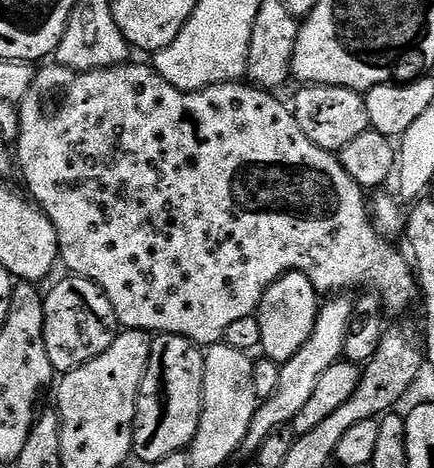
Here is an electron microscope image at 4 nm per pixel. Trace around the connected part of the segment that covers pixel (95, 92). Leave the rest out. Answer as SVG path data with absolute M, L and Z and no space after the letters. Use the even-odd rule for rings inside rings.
M47 64L42 68L36 69L35 79L29 88L29 92L25 92L25 100L18 103L19 111L19 140L17 143L17 166L21 171L23 169L23 182L26 193L42 208L49 216L49 220L53 220L53 228L57 228L57 240L59 241L59 257L62 265L67 265L72 275L80 278L88 278L93 284L97 284L97 288L101 288L101 292L105 292L105 296L109 300L109 304L113 304L113 312L117 316L120 327L128 330L146 330L148 334L154 336L156 334L176 334L177 336L185 336L196 346L206 348L208 346L218 346L223 342L225 332L237 320L245 320L245 316L255 314L259 308L259 301L265 296L265 292L272 284L284 274L291 274L295 270L300 270L305 276L309 276L309 280L313 284L313 288L319 291L320 295L331 296L336 292L349 292L353 286L363 286L370 288L378 293L383 300L383 305L388 311L391 310L395 314L399 314L402 310L407 309L411 301L416 301L417 298L417 275L413 269L412 263L406 257L402 258L393 247L390 246L390 241L384 240L384 237L379 234L373 221L372 211L369 209L369 198L362 186L357 185L353 180L353 176L349 176L349 172L345 172L343 165L339 163L338 157L332 151L325 148L317 148L317 144L313 144L313 140L309 140L309 136L305 136L305 132L301 132L301 124L297 124L292 107L287 106L283 102L278 102L275 99L274 93L261 90L257 86L252 86L246 81L240 80L237 82L222 82L216 86L210 86L204 90L178 90L173 88L173 84L169 84L162 76L155 71L154 65L147 66L131 66L132 64L124 64L122 66L110 66L104 70L84 70L76 72L60 66L58 64ZM51 90L58 92L60 96L59 107L55 113L55 118L47 118L47 114L43 114L43 98L47 98L47 94L51 94Z

